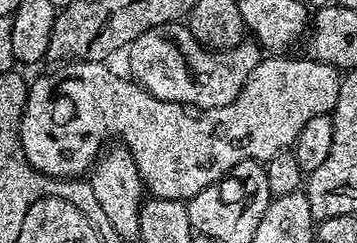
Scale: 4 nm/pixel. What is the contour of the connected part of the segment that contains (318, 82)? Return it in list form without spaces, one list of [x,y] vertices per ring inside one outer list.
[[[272,54],[261,59],[260,64],[254,66],[250,78],[246,78],[234,102],[203,110],[193,110],[172,100],[154,98],[154,94],[147,92],[127,75],[124,77],[111,72],[107,68],[109,65],[104,62],[77,60],[53,67],[56,68],[53,72],[31,81],[20,123],[22,150],[34,170],[70,180],[83,177],[95,165],[102,149],[109,143],[107,140],[117,136],[120,139],[117,141],[127,148],[136,163],[145,189],[155,199],[187,202],[194,194],[206,190],[206,186],[221,180],[231,168],[238,166],[238,162],[266,162],[274,158],[274,154],[291,149],[298,134],[302,134],[302,126],[306,126],[310,118],[331,113],[332,107],[338,102],[341,73],[334,65],[323,64],[320,60],[291,60],[290,57],[288,54]]]

